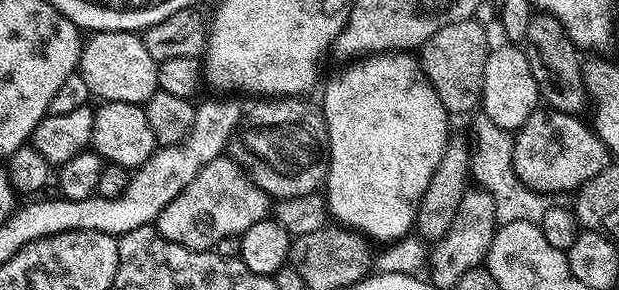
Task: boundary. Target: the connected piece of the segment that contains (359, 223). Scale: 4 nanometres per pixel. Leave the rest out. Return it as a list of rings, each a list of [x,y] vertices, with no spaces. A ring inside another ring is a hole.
[[[407,51],[380,54],[347,70],[323,93],[321,110],[327,122],[330,165],[325,196],[330,216],[340,226],[375,241],[394,243],[412,232],[417,207],[449,144],[446,107],[423,73],[418,56]]]

